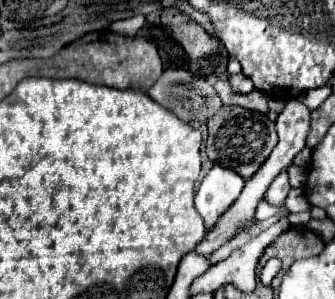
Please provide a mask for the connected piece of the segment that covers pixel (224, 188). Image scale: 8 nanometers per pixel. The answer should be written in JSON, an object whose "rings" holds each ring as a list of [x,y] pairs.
{"rings":[[[221,165],[211,167],[195,195],[195,207],[201,213],[207,229],[211,229],[219,215],[223,215],[223,211],[239,197],[243,185],[245,181],[239,173]]]}

